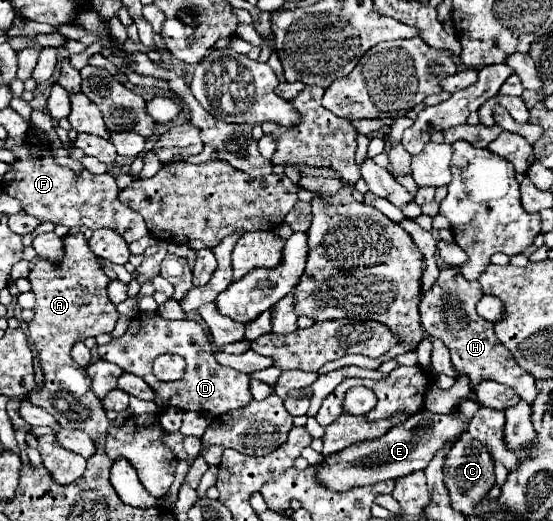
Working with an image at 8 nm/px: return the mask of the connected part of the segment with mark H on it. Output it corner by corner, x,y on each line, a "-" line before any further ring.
443,267
437,281
423,295
423,299
419,303
421,325
429,335
439,337
449,347
451,363
453,363
453,369
457,371
455,379
459,379
463,375
469,377
471,389
475,389
477,383
487,381
487,379
509,385
531,405
537,397
535,379
525,369
521,369
517,365
517,361
513,361
513,355
509,353
509,349
505,349
505,345
501,345
501,341
497,341
493,323
489,323
477,315
475,305
481,297
483,297
483,293
481,293
481,285
477,281
469,283
459,273
459,269

